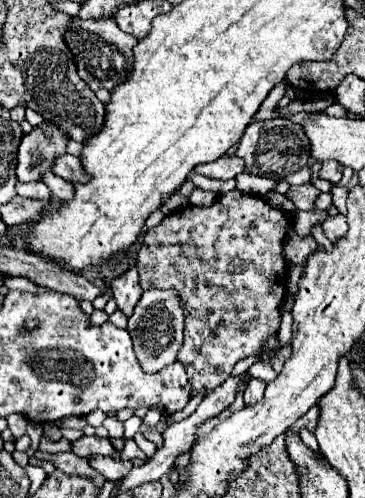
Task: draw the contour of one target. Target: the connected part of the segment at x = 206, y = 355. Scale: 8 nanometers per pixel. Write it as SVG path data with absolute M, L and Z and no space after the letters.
M230 190L218 196L212 206L186 206L166 216L158 226L148 228L144 234L144 242L136 260L142 288L176 288L182 294L186 322L184 346L178 352L178 360L186 366L194 390L192 394L202 388L212 390L220 386L230 376L238 360L256 354L260 348L264 348L268 338L278 334L280 306L286 296L284 282L288 274L284 240L290 232L290 226L290 216L270 206L264 198Z

